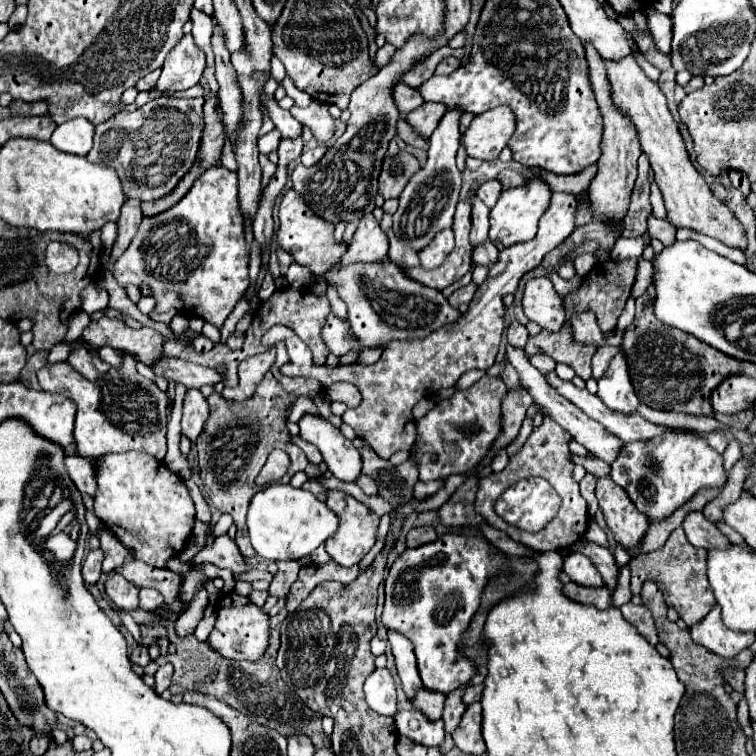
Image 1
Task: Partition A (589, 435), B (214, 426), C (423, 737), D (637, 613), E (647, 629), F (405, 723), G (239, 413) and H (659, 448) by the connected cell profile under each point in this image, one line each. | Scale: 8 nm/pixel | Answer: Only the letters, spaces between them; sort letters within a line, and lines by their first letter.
A
B G
C F
D E
H

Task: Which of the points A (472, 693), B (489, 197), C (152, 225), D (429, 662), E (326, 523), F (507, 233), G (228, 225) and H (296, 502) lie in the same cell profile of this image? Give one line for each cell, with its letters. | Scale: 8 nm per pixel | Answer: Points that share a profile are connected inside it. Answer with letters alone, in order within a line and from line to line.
A
B
C G
D
E H
F

